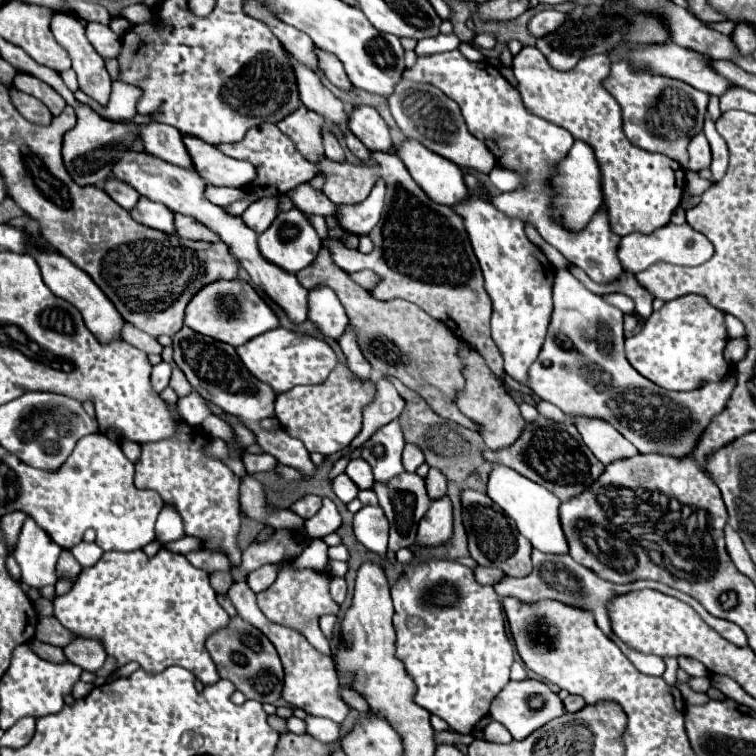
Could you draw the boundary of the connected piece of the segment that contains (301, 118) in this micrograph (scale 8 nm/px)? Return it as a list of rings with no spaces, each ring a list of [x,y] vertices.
[[[301,106],[299,110],[295,110],[293,114],[289,114],[285,120],[277,122],[279,130],[283,134],[287,134],[297,150],[313,164],[321,162],[321,158],[325,158],[325,152],[323,152],[323,128],[325,128],[325,120],[307,110],[305,106]]]

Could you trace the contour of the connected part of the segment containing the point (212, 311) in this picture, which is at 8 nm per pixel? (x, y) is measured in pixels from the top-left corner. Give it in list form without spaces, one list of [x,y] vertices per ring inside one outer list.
[[[219,278],[217,282],[209,282],[209,286],[203,286],[189,300],[189,306],[185,308],[185,326],[193,328],[203,336],[211,336],[215,340],[227,342],[231,346],[241,346],[253,336],[277,328],[279,318],[271,310],[271,306],[255,292],[251,284],[243,282],[241,278],[233,278],[233,280]]]

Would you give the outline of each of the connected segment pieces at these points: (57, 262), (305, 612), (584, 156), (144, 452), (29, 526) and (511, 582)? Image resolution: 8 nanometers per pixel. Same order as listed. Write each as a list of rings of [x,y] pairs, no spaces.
[[[33,250],[31,254],[35,256],[35,260],[37,260],[39,268],[41,268],[41,274],[43,274],[45,284],[53,290],[53,294],[57,294],[63,300],[71,302],[81,312],[87,328],[95,334],[95,338],[101,344],[109,344],[113,340],[121,340],[121,330],[125,326],[125,320],[121,318],[121,314],[117,312],[117,308],[109,302],[109,298],[105,298],[103,290],[97,288],[95,282],[81,268],[77,268],[63,254],[43,254],[43,252],[37,252],[37,250]]]
[[[293,560],[273,564],[277,568],[277,580],[263,592],[257,594],[257,606],[261,612],[275,624],[283,624],[287,628],[303,634],[309,644],[313,644],[321,654],[331,654],[329,642],[319,628],[319,618],[325,614],[337,614],[339,604],[333,602],[329,594],[329,576],[311,568],[295,568]]]
[[[575,140],[569,154],[559,164],[557,178],[555,178],[555,188],[557,188],[557,194],[559,194],[559,200],[555,202],[555,216],[573,230],[583,228],[589,222],[591,212],[597,210],[601,206],[601,202],[603,202],[599,162],[597,162],[597,158],[593,154],[593,148],[587,142]]]
[[[171,404],[171,412],[179,422],[179,436],[171,440],[141,444],[141,458],[135,464],[135,486],[151,488],[161,494],[163,502],[173,504],[185,522],[185,534],[197,536],[205,548],[223,550],[231,564],[241,562],[235,536],[239,532],[239,486],[241,480],[219,460],[203,454],[201,436],[191,434],[189,424],[183,422]]]
[[[25,520],[13,558],[21,568],[21,580],[31,588],[43,588],[57,582],[57,558],[61,547],[33,520]]]
[[[533,550],[533,572],[531,572],[529,576],[525,576],[525,578],[505,576],[505,580],[503,580],[503,582],[497,582],[493,588],[501,598],[517,598],[519,602],[525,602],[525,604],[531,604],[531,602],[539,602],[539,600],[547,600],[547,598],[549,598],[549,600],[559,600],[559,602],[563,602],[563,604],[569,604],[569,606],[587,610],[587,612],[591,612],[591,614],[595,616],[595,622],[597,622],[597,626],[603,630],[605,636],[611,636],[611,634],[613,634],[611,618],[609,618],[609,612],[607,612],[609,602],[611,602],[615,596],[619,596],[619,592],[621,592],[621,594],[627,594],[627,592],[633,592],[633,590],[651,588],[651,590],[659,590],[659,592],[663,592],[663,594],[667,594],[667,596],[673,596],[673,598],[679,598],[679,600],[687,602],[687,604],[693,606],[693,608],[697,610],[697,614],[701,614],[701,618],[703,618],[709,626],[713,626],[713,630],[717,630],[723,638],[729,638],[729,642],[733,642],[733,644],[737,644],[737,646],[747,646],[747,636],[745,636],[745,632],[743,632],[737,624],[733,624],[733,622],[729,622],[729,620],[721,620],[721,618],[709,614],[709,612],[707,612],[695,598],[691,598],[689,594],[683,594],[683,592],[679,592],[679,590],[675,590],[675,588],[669,588],[669,586],[665,586],[665,584],[661,584],[661,582],[653,582],[653,580],[639,580],[639,582],[633,582],[633,584],[621,584],[621,586],[617,586],[617,584],[613,584],[613,582],[607,582],[607,580],[599,578],[599,576],[597,576],[595,572],[591,572],[589,568],[577,564],[577,562],[575,562],[571,556],[567,556],[567,554],[565,554],[565,556],[555,556],[555,554],[543,554],[543,552],[535,552],[535,550]]]

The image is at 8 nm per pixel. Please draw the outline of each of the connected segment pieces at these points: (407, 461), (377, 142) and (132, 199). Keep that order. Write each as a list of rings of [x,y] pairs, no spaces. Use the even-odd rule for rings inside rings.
[[[405,444],[405,450],[403,450],[403,464],[405,464],[405,470],[407,472],[415,472],[421,464],[425,462],[425,456],[423,456],[423,450],[419,446],[413,446],[413,444]]]
[[[371,106],[355,108],[349,114],[349,130],[373,152],[395,154],[395,146],[385,120]]]
[[[107,178],[105,182],[103,182],[103,190],[119,204],[119,206],[123,206],[125,210],[133,210],[133,206],[139,202],[139,198],[141,198],[141,194],[133,188],[133,186],[129,186],[129,184],[125,184],[125,182],[121,182],[121,180],[117,180],[117,178]]]

